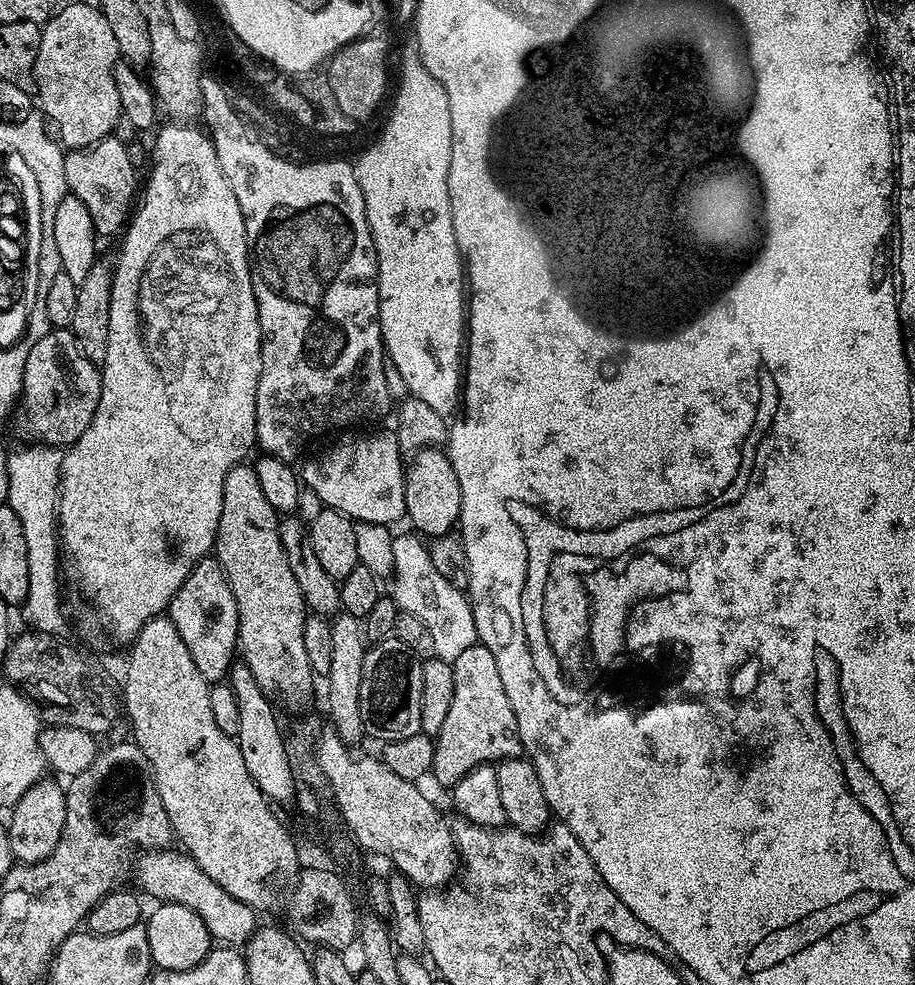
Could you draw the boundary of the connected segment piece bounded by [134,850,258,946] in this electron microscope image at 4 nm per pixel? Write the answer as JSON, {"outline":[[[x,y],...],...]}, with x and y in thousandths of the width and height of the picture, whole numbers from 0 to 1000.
{"outline":[[[164,863],[148,876],[146,886],[149,893],[157,901],[158,911],[167,910],[167,915],[183,916],[203,920],[225,936],[225,944],[231,948],[233,955],[245,960],[266,960],[280,947],[282,941],[281,923],[269,920],[269,916],[260,916],[256,908],[247,908],[221,879],[216,879],[210,870],[200,864],[193,863]]]}

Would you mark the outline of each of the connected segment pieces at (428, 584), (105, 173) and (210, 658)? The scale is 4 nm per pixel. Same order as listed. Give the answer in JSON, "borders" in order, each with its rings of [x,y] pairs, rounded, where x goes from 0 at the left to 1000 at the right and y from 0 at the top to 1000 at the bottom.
{"borders":[[[[434,543],[430,550],[430,582],[426,592],[426,604],[438,621],[452,623],[466,635],[466,640],[474,651],[474,666],[480,670],[495,671],[501,664],[514,660],[514,656],[522,653],[516,611],[504,598],[492,595],[482,581],[470,571],[468,552],[458,543]]],[[[119,140],[97,150],[80,150],[70,160],[73,194],[94,209],[98,225],[103,225],[103,234],[109,242],[130,237],[139,228],[151,199],[151,173],[142,164],[140,146],[127,141]]],[[[224,566],[214,572],[203,591],[199,591],[190,603],[181,623],[195,640],[195,648],[203,652],[203,660],[208,660],[212,676],[216,676],[216,684],[230,692],[244,691],[256,673],[254,662],[256,666],[260,658],[262,632],[256,599],[251,599],[251,591],[239,569]]]]}

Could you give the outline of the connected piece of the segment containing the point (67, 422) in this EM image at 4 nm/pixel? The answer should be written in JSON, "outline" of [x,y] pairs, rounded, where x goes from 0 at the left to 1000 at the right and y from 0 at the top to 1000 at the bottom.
{"outline":[[[57,333],[45,345],[35,349],[33,359],[28,363],[26,386],[20,413],[15,418],[17,435],[27,443],[27,448],[49,453],[77,453],[98,432],[98,424],[103,424],[103,416],[107,416],[109,403],[109,374],[99,370],[85,351],[78,333]]]}

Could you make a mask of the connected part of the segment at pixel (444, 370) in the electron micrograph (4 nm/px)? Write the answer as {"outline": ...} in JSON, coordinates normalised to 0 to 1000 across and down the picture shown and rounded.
{"outline":[[[446,65],[437,77],[437,90],[415,139],[387,162],[387,170],[411,251],[415,342],[420,344],[423,364],[439,380],[447,399],[483,420],[499,417],[505,402],[505,354],[509,349],[509,269],[496,242],[490,196],[493,155],[494,125],[487,91],[462,65]]]}

